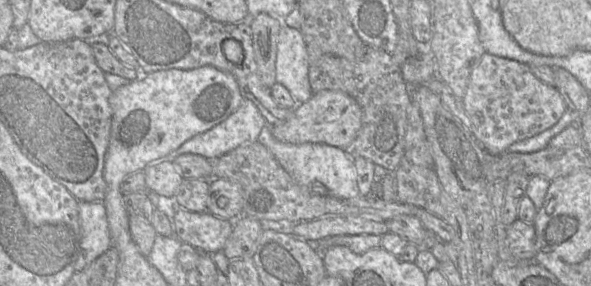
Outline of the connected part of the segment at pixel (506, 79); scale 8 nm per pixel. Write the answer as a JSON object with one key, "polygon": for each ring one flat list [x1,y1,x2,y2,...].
{"polygon":[[488,52,481,56,472,69,462,102,471,120,472,133,491,154,502,154,508,151,511,144,550,129,567,111,564,100,556,87,541,82,532,73,529,65]]}

